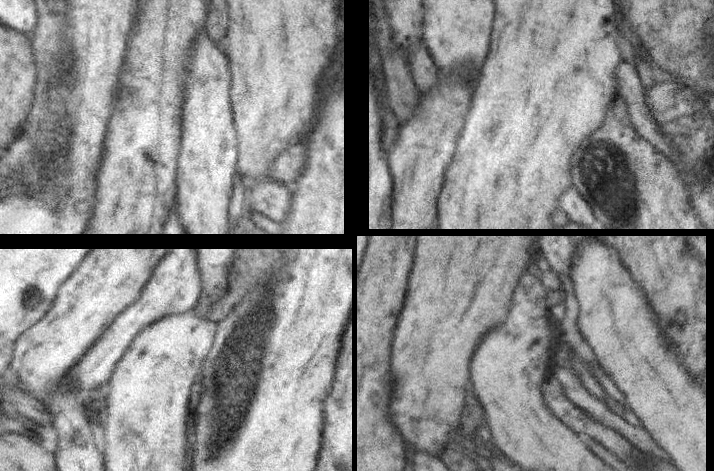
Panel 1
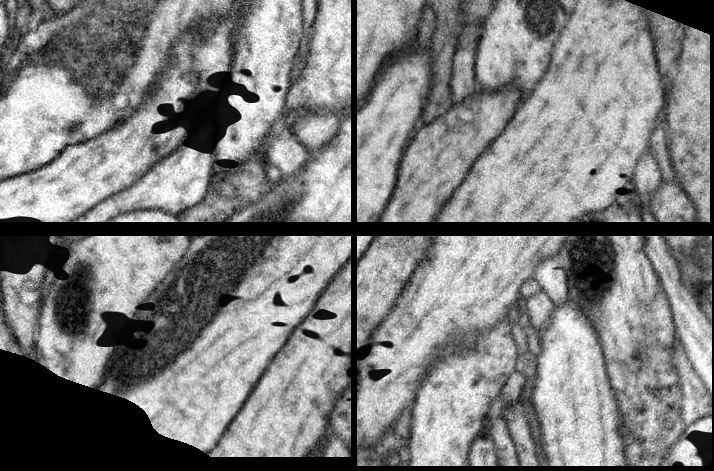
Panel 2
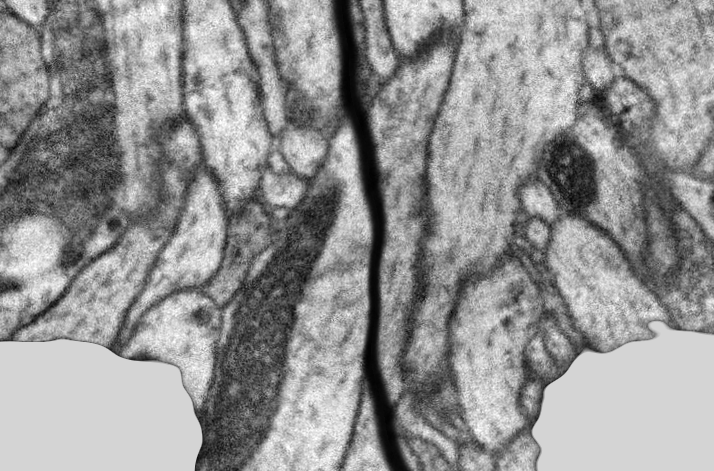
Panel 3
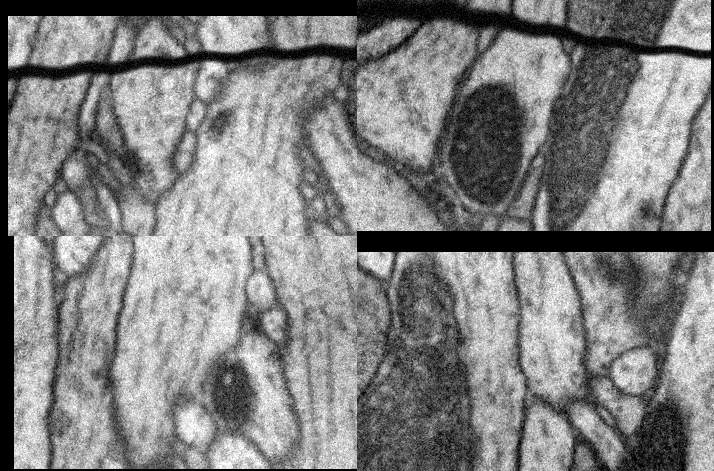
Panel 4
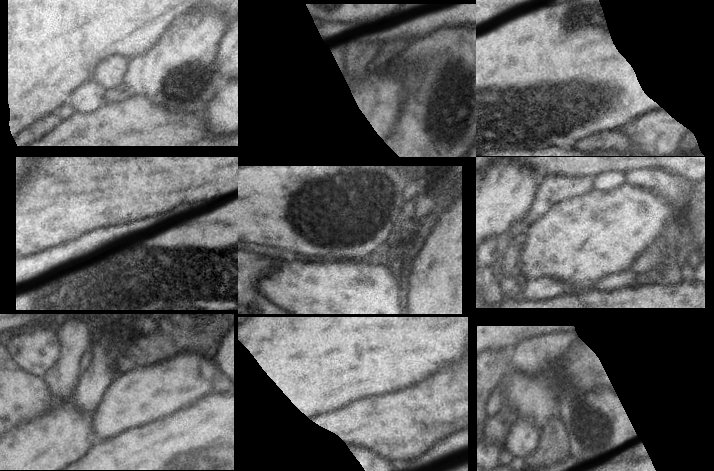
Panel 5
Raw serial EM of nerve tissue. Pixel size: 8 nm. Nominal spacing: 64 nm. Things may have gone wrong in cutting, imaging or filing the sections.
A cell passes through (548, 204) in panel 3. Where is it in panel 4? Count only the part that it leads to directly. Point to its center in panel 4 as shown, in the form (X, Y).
(197, 429)

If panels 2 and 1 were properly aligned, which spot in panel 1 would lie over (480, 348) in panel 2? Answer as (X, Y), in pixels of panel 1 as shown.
(508, 298)

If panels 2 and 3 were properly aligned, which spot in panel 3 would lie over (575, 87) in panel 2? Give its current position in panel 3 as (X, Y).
(500, 30)

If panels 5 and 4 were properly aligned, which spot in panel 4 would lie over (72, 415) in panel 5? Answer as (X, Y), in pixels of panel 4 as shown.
(561, 376)

